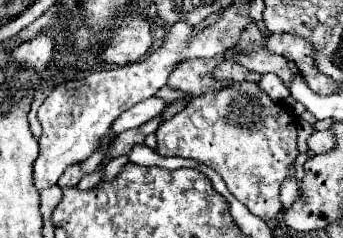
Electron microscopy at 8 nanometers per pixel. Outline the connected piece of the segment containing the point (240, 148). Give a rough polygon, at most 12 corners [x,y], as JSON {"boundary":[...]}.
{"boundary":[[256,83],[192,97],[160,157],[212,167],[252,215],[282,209],[296,117]]}

